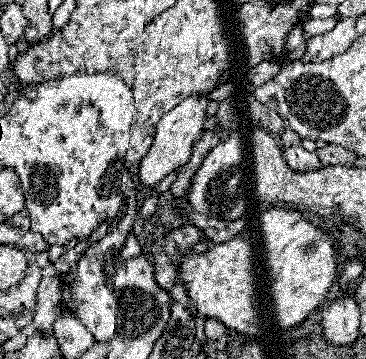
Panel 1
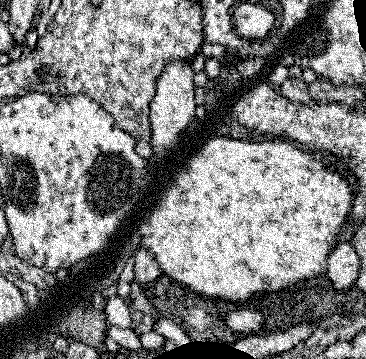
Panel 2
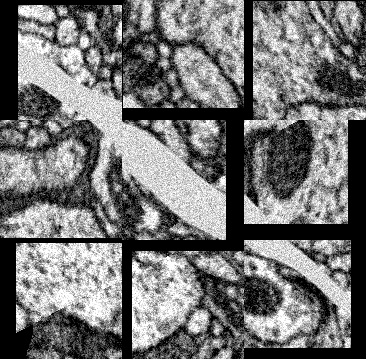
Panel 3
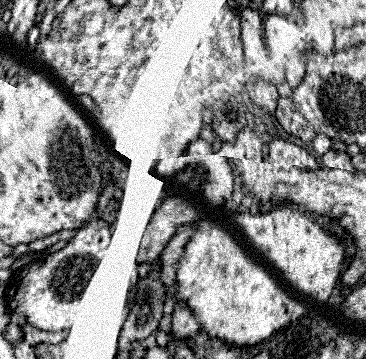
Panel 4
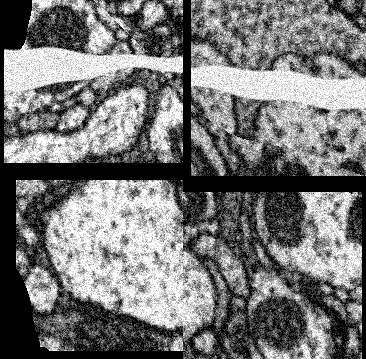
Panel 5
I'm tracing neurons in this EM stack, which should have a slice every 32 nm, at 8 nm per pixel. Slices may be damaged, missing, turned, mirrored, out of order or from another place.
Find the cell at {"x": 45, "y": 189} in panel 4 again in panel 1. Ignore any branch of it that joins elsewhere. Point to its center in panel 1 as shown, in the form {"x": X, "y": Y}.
{"x": 80, "y": 172}

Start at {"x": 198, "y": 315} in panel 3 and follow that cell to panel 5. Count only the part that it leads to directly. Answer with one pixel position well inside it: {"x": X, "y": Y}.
{"x": 205, "y": 344}

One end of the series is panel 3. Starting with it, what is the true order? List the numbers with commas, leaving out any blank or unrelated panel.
3, 2, 4, 5, 1

